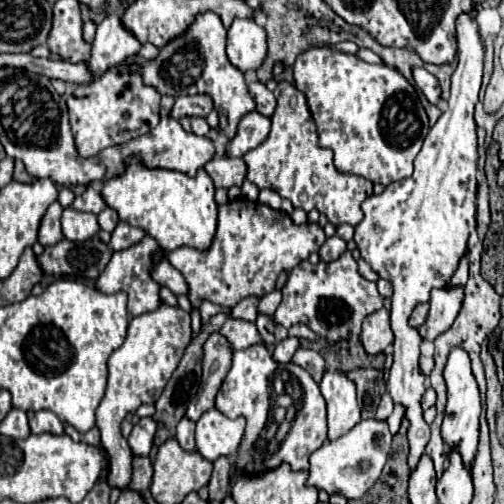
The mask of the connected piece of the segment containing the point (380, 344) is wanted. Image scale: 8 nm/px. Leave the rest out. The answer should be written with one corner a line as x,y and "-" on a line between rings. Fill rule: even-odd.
379,309
365,317
361,343
369,355
377,355
387,351
393,345
393,331
389,327
389,311

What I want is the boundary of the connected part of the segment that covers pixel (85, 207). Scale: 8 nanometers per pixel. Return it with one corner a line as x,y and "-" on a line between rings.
89,187
89,189
87,189
83,195
75,197
75,201
73,201
73,207
75,207
77,211
101,213
101,211
107,207
107,203
105,203
105,199
101,197
101,193
99,193
95,187

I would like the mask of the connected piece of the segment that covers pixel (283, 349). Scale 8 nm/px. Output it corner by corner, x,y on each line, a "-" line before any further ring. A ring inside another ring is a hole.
287,337
285,341
277,343
275,345
275,353
273,353
273,359
277,363
289,363
293,353
299,349
299,339
297,337

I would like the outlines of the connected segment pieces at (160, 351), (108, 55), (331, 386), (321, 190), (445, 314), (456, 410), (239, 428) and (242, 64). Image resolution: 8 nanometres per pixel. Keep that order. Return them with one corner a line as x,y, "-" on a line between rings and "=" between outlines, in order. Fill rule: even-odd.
161,305
155,311
131,317
125,343
109,357
109,383
105,397
97,409
97,427
101,431
101,445
109,453
109,475
107,483
115,489
129,489
131,481
131,461
127,439
121,437
119,425
127,413
135,413
143,403
155,403
173,371
177,369
183,351
191,339
191,317
177,305
=
127,1
119,11
107,15
97,25
97,35
91,45
91,57
87,61
93,81
99,79
105,71
109,71
109,67
137,55
141,49
141,43
129,31
125,31
125,27
121,27
121,11
125,9
125,5
=
325,373
321,383
321,393
327,401
327,421
329,439
339,439
351,431
361,421
361,409
355,399
355,383
345,377
345,373
=
281,81
275,89
275,99
277,99
277,109
271,117
271,133
269,137
255,149
251,149
249,153
245,153
243,161
247,163
247,179
251,183
255,183
259,189
273,189
277,191
281,197
289,199
293,203
293,207
299,207
303,211
311,211
317,209
321,215
325,215
329,219
329,223
333,223
335,227
349,223
349,225
359,225
363,219
361,213
361,203
373,195
373,183
365,177
359,175
349,175
349,173
341,173
337,171
337,167
333,165
333,151
331,149
323,149
317,143
317,125
313,123
309,105
305,95
293,87
291,83
=
437,289
431,295
431,309
427,315
427,321
419,327
419,335
427,341
435,341
437,335
445,333
459,309
461,309
461,299
463,299
463,289
=
455,347
449,353
445,371
443,371
445,383
447,383
447,409
445,409
445,419
443,419
443,427
441,427
441,435
447,443
447,447
457,445
463,457
465,467
469,467
473,463
473,455
477,453
477,441
479,441
479,413
481,413
481,403
479,403
479,389
477,389
477,381
471,373
471,365
469,365
469,355
465,349
=
209,409
197,421
197,451
215,461
217,457
235,455
239,451
239,443
245,433
245,419
227,419
217,409
=
235,19
227,31
227,57
241,71
257,71
267,57
265,29
253,19

